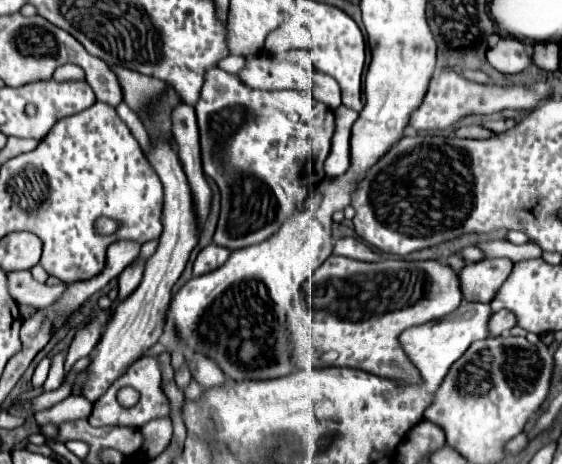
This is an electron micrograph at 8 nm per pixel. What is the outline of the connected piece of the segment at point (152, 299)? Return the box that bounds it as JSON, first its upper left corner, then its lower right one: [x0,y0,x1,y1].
[80,142,200,402]

